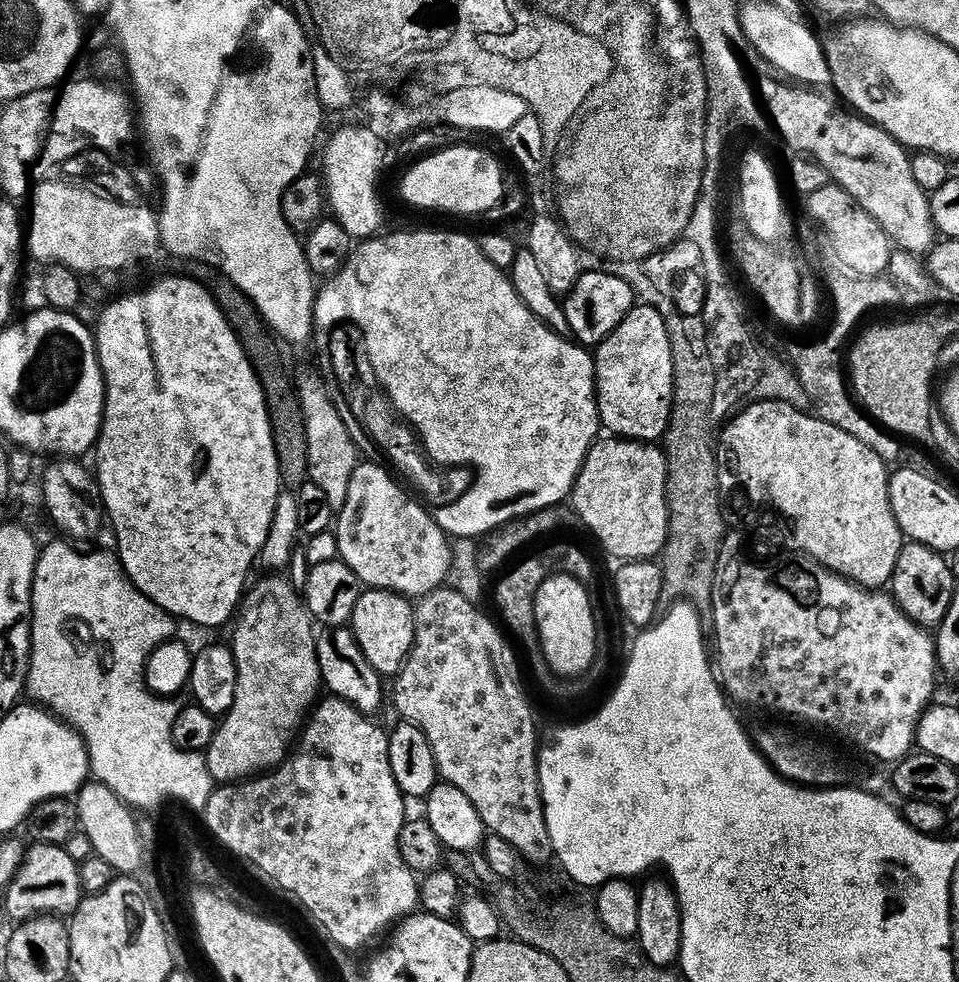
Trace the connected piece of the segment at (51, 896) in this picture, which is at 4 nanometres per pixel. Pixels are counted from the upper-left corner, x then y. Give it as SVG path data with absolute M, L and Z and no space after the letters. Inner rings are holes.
M35 841L25 849L22 869L16 873L12 883L5 889L4 908L14 922L25 922L41 916L68 916L75 911L82 899L80 873L76 858L72 858L63 845ZM34 872L34 888L30 884L30 874Z

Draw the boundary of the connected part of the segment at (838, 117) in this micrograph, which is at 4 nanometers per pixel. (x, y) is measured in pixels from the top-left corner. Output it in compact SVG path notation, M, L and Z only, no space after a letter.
M783 79L780 80L764 80L760 86L758 84L758 100L767 119L769 116L773 126L780 131L781 138L790 147L797 148L797 153L811 158L823 167L834 183L846 190L846 194L850 194L850 198L856 202L856 207L870 214L870 218L874 218L874 222L882 226L882 230L888 239L894 242L896 248L904 248L913 254L927 253L937 243L938 233L932 221L932 210L928 205L929 193L924 192L922 186L918 186L910 170L910 156L904 145L898 143L890 133L882 130L878 124L873 124L871 120L865 120L863 116L847 107L839 108L831 95L823 96L820 93L823 91L793 86Z

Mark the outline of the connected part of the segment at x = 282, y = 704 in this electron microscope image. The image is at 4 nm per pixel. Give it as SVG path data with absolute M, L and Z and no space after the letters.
M268 576L247 589L235 617L236 629L232 632L230 647L236 667L234 702L219 721L210 746L203 753L208 773L213 781L227 786L243 782L257 774L275 769L289 755L294 744L292 731L305 723L310 709L317 703L316 691L321 691L322 681L316 657L317 637L312 636L314 621L304 606L304 601L280 576Z

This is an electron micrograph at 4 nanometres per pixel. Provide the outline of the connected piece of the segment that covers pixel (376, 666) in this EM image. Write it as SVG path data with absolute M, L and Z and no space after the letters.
M361 591L352 611L350 629L369 666L381 677L395 677L408 659L408 651L412 649L416 629L413 605L409 597L399 596L396 592Z

